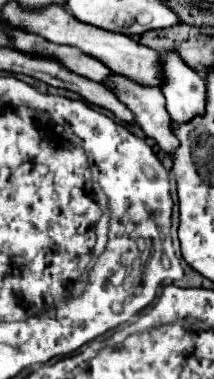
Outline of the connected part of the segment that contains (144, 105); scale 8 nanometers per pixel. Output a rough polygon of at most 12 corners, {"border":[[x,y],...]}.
{"border":[[123,74],[105,78],[117,100],[167,154],[177,138],[165,96]]}

